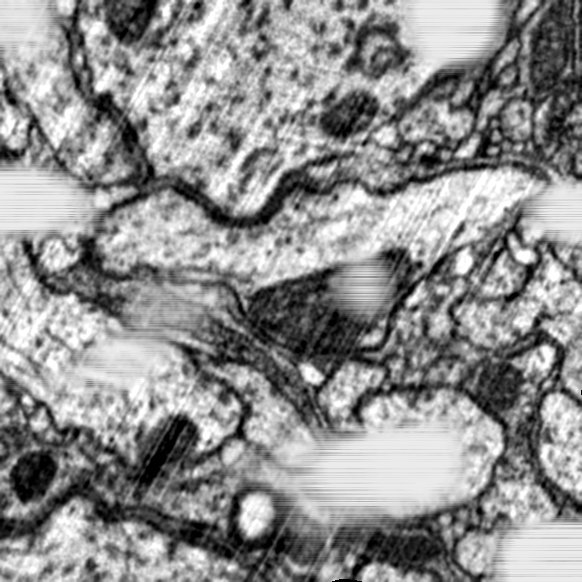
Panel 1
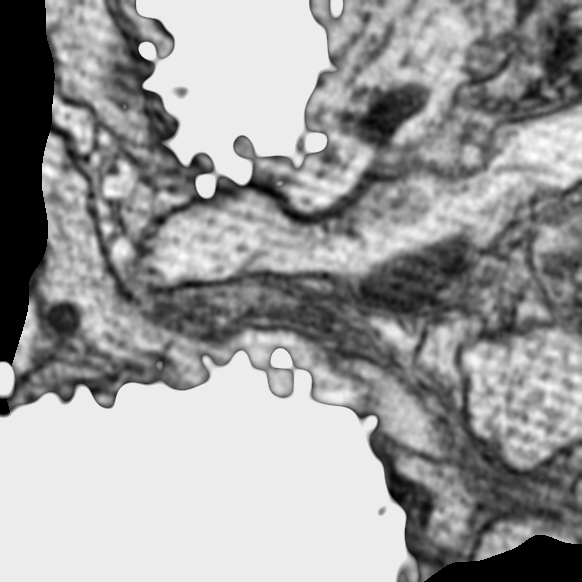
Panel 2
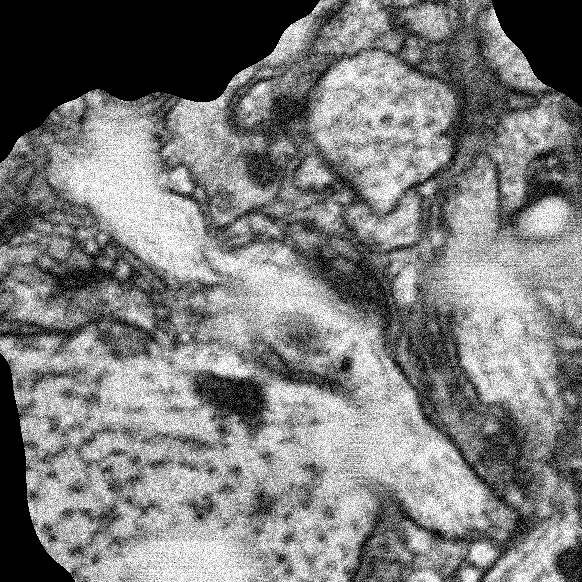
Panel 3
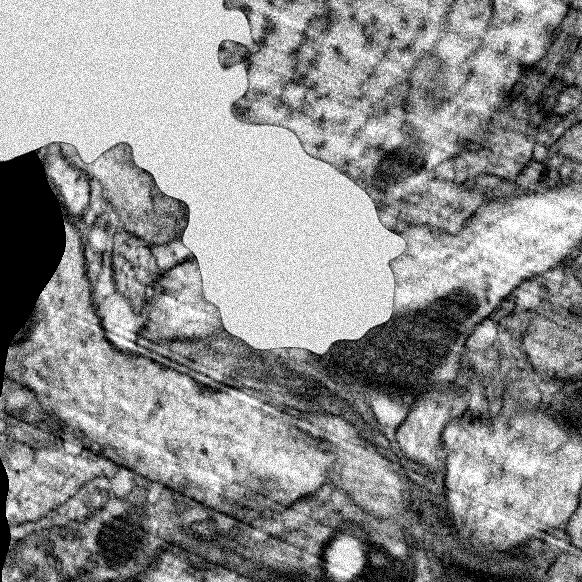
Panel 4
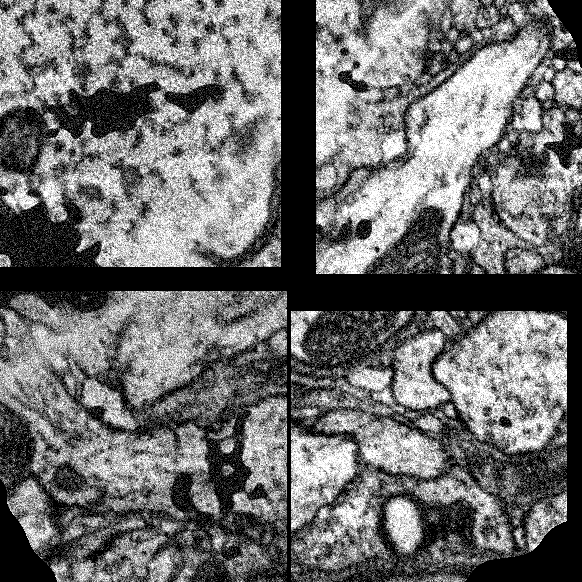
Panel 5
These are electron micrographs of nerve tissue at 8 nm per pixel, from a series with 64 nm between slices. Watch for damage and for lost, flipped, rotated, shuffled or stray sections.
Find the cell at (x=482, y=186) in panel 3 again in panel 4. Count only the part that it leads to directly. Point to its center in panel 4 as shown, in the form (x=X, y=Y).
(x=367, y=476)

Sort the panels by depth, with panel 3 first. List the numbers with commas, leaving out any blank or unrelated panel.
3, 2, 5, 4, 1

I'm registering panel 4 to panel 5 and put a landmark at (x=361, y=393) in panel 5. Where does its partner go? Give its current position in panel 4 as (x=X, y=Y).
(x=370, y=416)

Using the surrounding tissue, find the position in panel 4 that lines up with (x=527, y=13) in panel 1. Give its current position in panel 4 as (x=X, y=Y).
(x=576, y=40)

